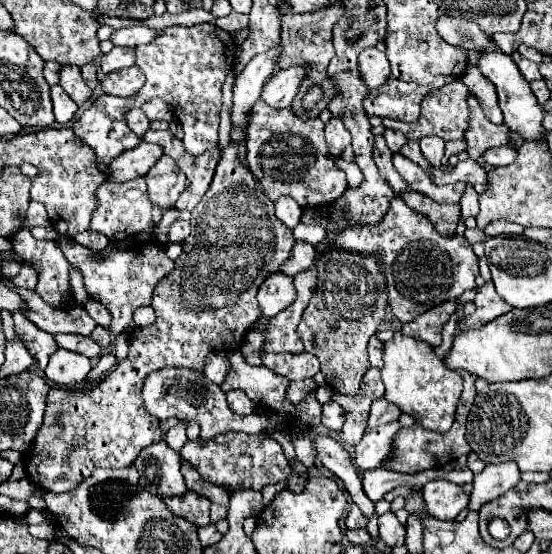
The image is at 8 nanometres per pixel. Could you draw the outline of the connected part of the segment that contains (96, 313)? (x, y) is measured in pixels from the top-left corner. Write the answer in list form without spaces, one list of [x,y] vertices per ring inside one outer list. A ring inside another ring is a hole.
[[[89,299],[85,303],[85,309],[91,315],[91,319],[95,319],[95,323],[99,323],[99,325],[103,325],[103,327],[109,329],[109,325],[111,325],[111,313],[109,313],[109,309],[105,305],[101,305],[99,301]]]

